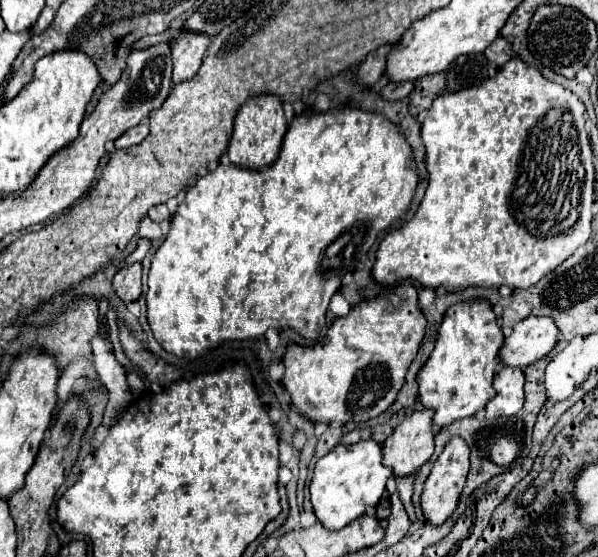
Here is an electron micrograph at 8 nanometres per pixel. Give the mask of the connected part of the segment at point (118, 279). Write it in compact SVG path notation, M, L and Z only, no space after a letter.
M136 262L132 266L128 266L126 270L118 272L112 280L114 292L122 302L128 300L138 300L142 294L142 286L140 286L140 276L142 276L142 264Z

